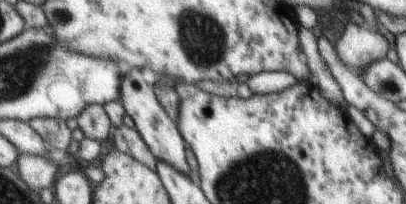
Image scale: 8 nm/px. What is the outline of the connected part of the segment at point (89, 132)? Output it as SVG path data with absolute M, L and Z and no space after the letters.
M88 105L76 120L80 125L79 129L82 131L83 137L101 142L104 146L109 146L112 137L112 126L103 105Z

